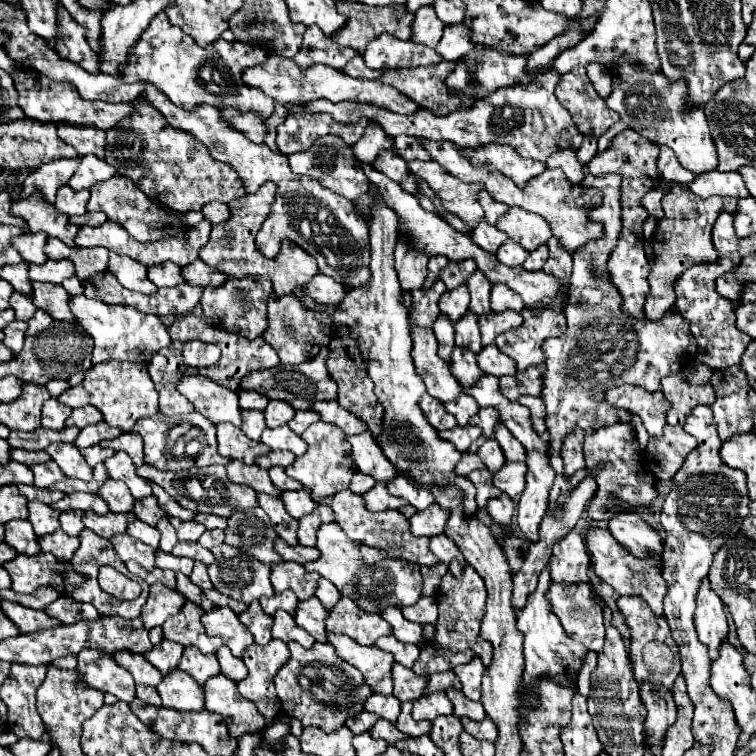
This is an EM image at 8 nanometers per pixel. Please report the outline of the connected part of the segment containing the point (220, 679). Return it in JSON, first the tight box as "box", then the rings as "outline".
{"box":[204,675,266,737],"outline":[[[214,675],[204,685],[206,709],[220,713],[232,737],[244,733],[262,733],[266,727],[264,717],[260,717],[252,701],[240,697],[236,681],[230,681],[226,675]]]}

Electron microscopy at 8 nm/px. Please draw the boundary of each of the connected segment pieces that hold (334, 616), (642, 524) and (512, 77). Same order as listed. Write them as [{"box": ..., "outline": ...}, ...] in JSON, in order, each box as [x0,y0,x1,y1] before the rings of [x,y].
[{"box":[326,597,392,645],"outline":[[[342,597],[336,603],[336,609],[330,611],[326,629],[332,633],[344,633],[360,645],[374,645],[378,637],[392,635],[392,627],[378,613],[364,613],[348,597]]]},{"box":[608,511,662,557],"outline":[[[610,511],[608,529],[612,537],[628,547],[636,557],[646,557],[648,551],[662,555],[662,537],[636,513]]]},{"box":[446,45,534,99],"outline":[[[476,45],[468,55],[460,57],[456,61],[456,69],[446,77],[446,87],[452,91],[462,91],[466,95],[472,95],[476,99],[484,99],[486,95],[502,89],[502,87],[514,87],[524,85],[534,79],[534,73],[526,69],[528,55],[504,55],[496,49],[488,49],[484,45]]]}]

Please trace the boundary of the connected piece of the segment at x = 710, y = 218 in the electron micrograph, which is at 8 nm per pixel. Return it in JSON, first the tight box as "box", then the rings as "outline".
{"box":[644,185,722,321],"outline":[[[676,185],[676,189],[662,199],[662,209],[666,211],[666,217],[660,219],[660,225],[656,229],[656,237],[652,237],[654,247],[654,261],[652,271],[648,275],[650,281],[650,293],[644,303],[644,315],[648,321],[658,321],[672,305],[674,305],[674,281],[680,277],[686,269],[698,263],[712,263],[718,259],[718,253],[712,245],[712,225],[722,211],[722,197],[710,197],[700,199],[696,197],[688,187]]]}

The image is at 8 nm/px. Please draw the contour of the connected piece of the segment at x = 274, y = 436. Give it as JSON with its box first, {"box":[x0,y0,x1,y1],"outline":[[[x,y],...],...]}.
{"box":[260,425,308,457],"outline":[[[282,425],[282,427],[276,427],[276,429],[264,429],[260,441],[266,443],[272,451],[288,449],[296,457],[304,455],[306,449],[308,449],[308,443],[304,443],[304,439],[300,435],[296,435],[288,425]]]}

